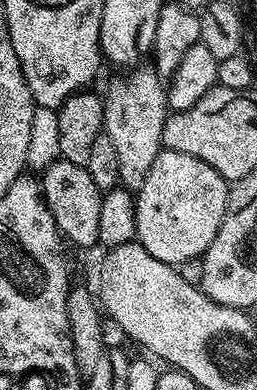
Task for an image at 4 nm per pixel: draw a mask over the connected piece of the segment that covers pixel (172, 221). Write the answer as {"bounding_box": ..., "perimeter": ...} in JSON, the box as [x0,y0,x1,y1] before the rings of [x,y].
{"bounding_box":[134,148,231,266],"perimeter":[[[162,148],[148,170],[148,179],[144,179],[144,187],[137,190],[134,206],[136,207],[137,244],[152,255],[152,259],[160,259],[160,263],[177,266],[188,259],[199,259],[206,248],[216,239],[216,231],[220,231],[220,223],[226,214],[231,186],[208,163],[196,159],[196,155],[184,155],[184,151],[172,151]]]}

